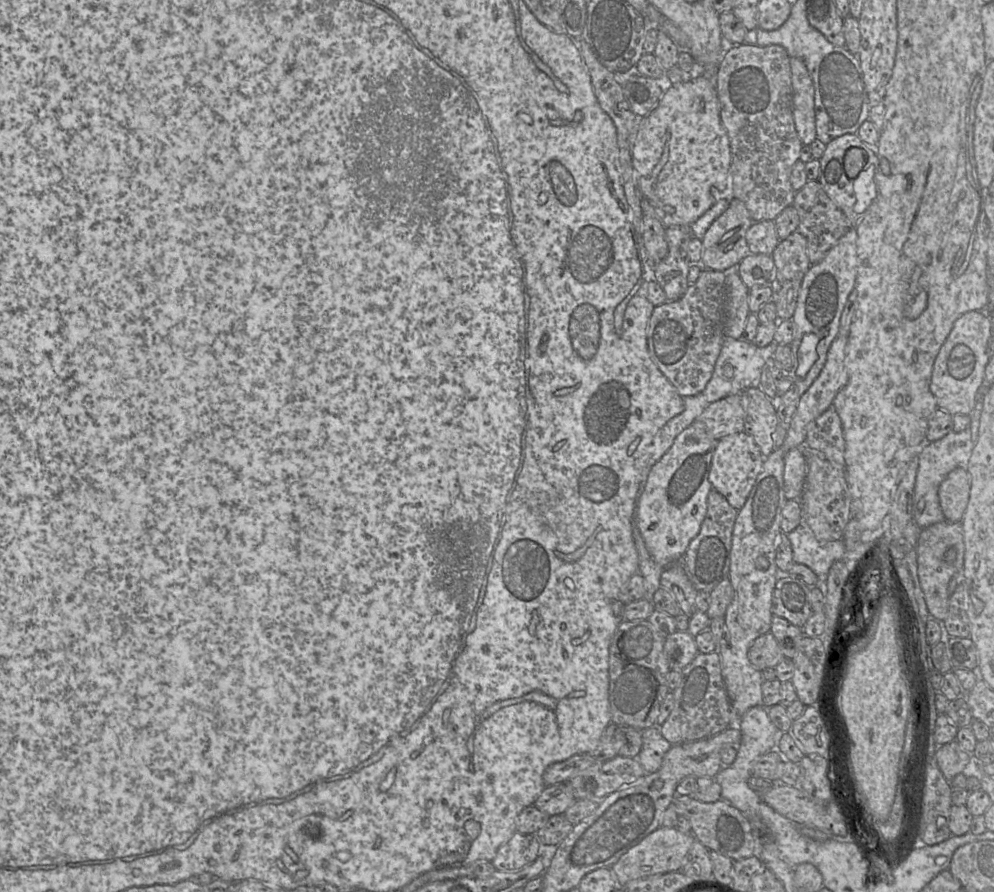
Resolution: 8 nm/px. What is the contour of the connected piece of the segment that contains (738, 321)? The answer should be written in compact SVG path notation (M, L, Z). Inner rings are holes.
M728 268L723 271L726 274L726 285L728 288L727 317L725 324L725 338L740 338L743 336L746 320L750 315L748 296L750 289L742 282L739 274L735 273L736 268Z

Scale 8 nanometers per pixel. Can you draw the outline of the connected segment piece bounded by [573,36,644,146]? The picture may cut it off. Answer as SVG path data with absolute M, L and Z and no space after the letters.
M573 39L587 67L595 98L601 109L612 119L619 146L632 146L644 117L634 114L624 97L622 84L616 75L601 65L583 39Z

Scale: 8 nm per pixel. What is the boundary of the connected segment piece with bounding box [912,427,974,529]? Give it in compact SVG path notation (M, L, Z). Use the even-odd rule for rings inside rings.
M966 428L961 432L951 431L942 439L925 443L919 454L919 465L912 496L912 515L916 524L927 528L945 520L939 501L939 487L946 476L957 467L966 467L971 457L974 444L971 430Z

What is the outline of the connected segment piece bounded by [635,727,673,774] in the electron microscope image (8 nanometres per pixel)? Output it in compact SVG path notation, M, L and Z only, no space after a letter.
M650 727L642 730L642 748L635 756L646 774L656 772L662 764L667 751L673 745L661 734L660 727Z

